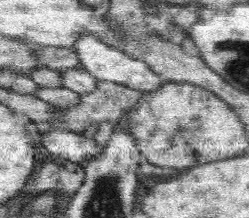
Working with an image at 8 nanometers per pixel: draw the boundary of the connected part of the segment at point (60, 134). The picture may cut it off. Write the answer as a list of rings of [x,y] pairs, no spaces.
[[[52,127],[47,132],[39,133],[43,148],[49,154],[55,154],[63,161],[86,163],[99,157],[103,148],[95,140],[86,138],[82,133],[65,131]]]

